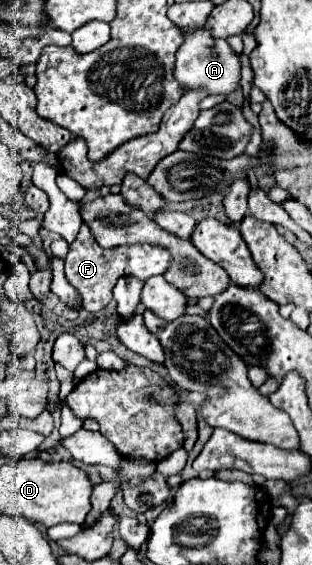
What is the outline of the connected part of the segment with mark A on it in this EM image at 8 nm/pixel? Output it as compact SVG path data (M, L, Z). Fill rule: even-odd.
M201 25L201 29L191 29L191 33L183 33L183 45L177 51L173 73L185 91L199 89L207 95L231 95L241 87L241 61L237 53L225 39L211 37L211 29L207 29L207 25Z

